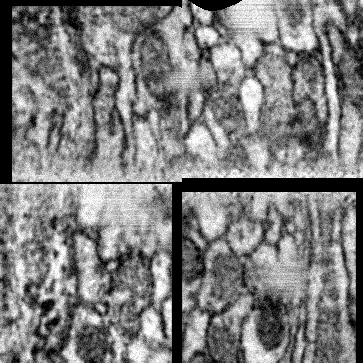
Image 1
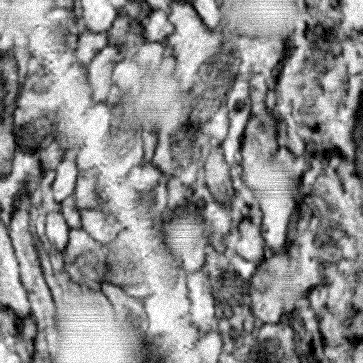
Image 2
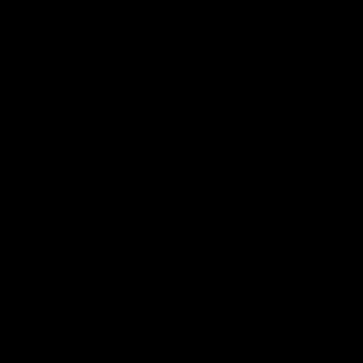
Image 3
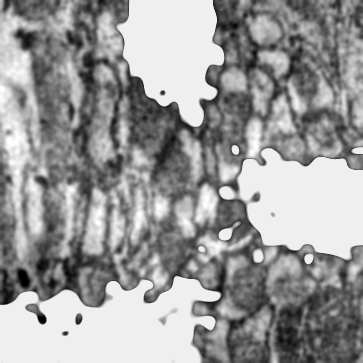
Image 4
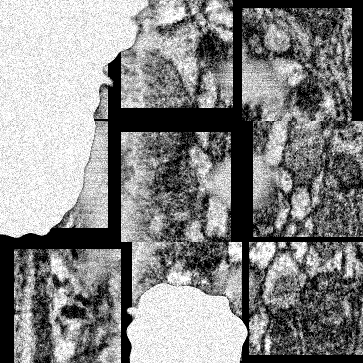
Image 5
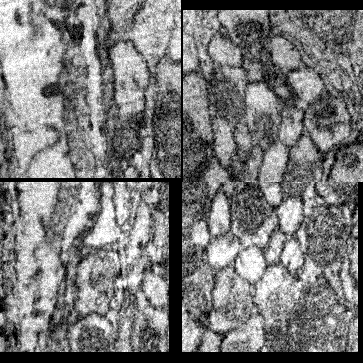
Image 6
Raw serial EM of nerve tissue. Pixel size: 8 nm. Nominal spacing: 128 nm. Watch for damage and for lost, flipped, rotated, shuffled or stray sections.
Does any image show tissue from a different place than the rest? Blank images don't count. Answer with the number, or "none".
none

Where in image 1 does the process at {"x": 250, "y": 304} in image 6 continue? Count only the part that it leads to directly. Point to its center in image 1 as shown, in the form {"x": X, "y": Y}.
{"x": 223, "y": 274}

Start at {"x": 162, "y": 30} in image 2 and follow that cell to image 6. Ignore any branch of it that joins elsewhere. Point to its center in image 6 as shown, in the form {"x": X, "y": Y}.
{"x": 223, "y": 50}

